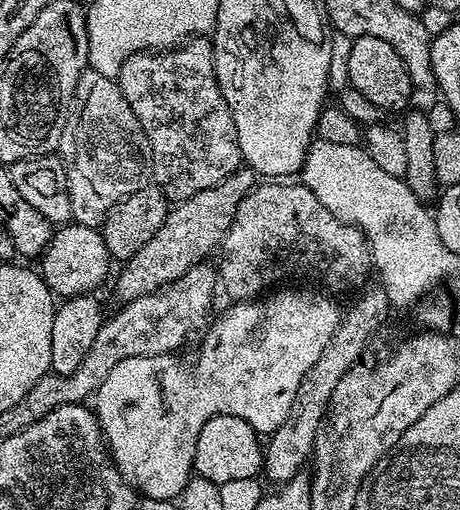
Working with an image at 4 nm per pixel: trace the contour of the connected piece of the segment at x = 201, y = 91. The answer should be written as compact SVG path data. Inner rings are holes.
M195 36L173 48L167 48L157 52L143 52L128 56L128 60L122 62L122 67L116 79L118 87L124 92L124 100L128 100L128 108L140 120L140 128L144 128L144 136L148 136L148 144L154 153L154 173L153 181L159 190L166 195L171 203L177 204L196 196L198 192L204 192L206 188L212 188L220 184L228 176L235 174L243 165L242 153L238 147L238 137L236 136L236 124L232 120L232 112L220 92L220 84L216 80L216 68L214 67L214 43L209 37Z

